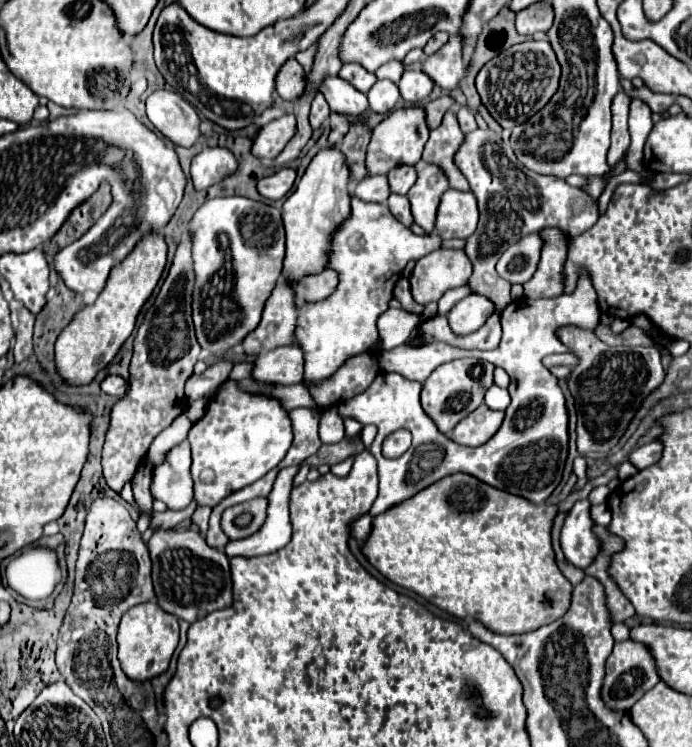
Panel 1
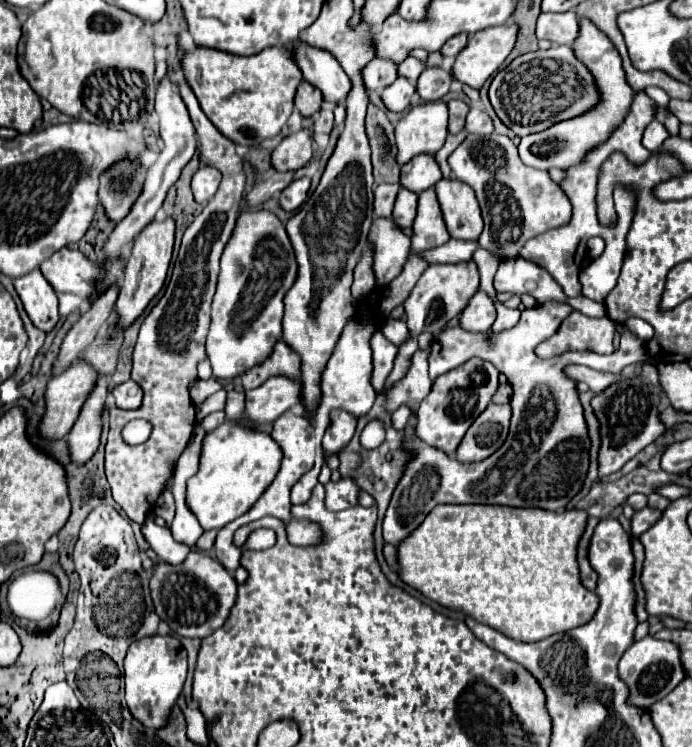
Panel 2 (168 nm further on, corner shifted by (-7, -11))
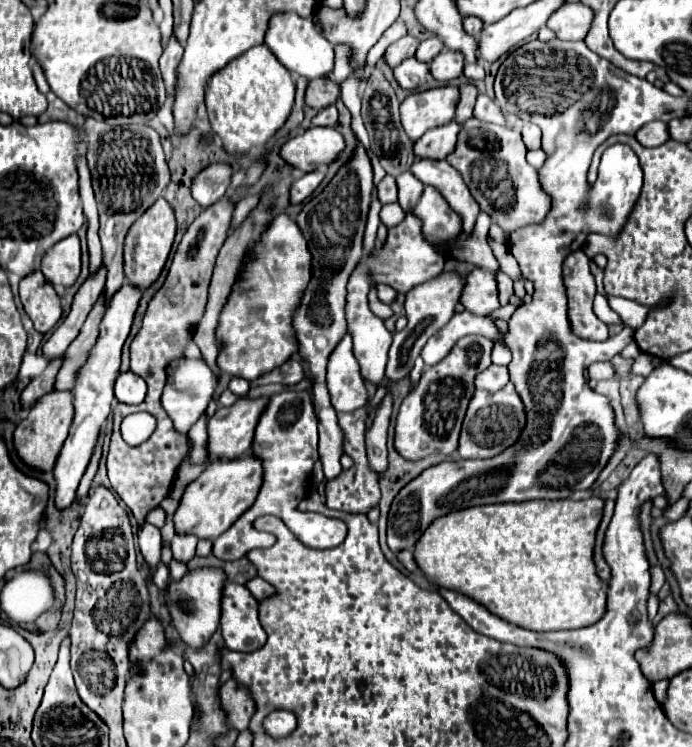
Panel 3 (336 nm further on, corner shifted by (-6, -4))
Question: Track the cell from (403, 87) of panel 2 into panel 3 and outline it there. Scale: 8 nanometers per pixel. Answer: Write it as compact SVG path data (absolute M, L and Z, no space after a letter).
M413 57L403 61L395 69L395 81L401 85L401 89L409 89L409 91L423 85L427 81L427 77L429 77L429 63L415 61Z

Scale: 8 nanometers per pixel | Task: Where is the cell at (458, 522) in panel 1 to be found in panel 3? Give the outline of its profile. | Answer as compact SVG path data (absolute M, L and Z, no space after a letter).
M541 499L525 503L479 505L437 517L415 543L415 563L429 583L453 589L487 607L503 621L529 631L579 629L597 621L605 613L607 583L595 573L591 545L603 515L603 499Z

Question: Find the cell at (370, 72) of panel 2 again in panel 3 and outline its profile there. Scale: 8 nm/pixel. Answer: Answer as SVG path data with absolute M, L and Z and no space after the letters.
M407 35L407 37L403 37L403 43L393 43L391 47L387 47L387 51L383 53L383 61L391 69L395 69L401 61L405 61L407 57L413 57L417 45L419 45L419 39Z

